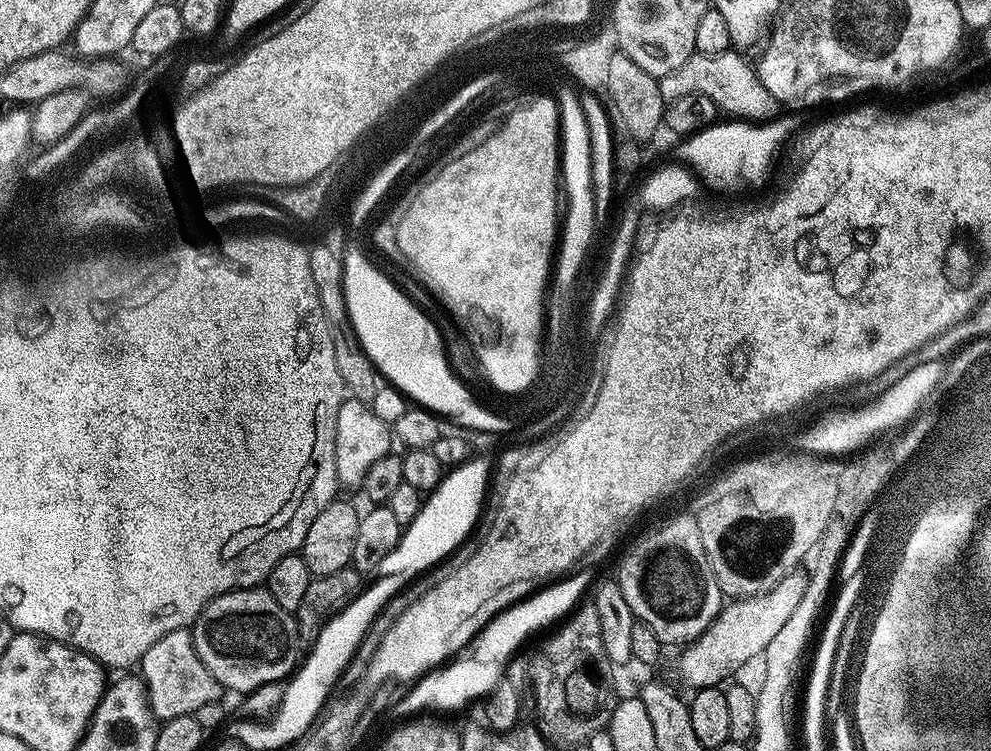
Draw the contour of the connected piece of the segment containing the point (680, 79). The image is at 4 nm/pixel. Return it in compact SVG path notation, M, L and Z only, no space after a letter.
M729 50L714 56L696 52L690 58L686 58L686 62L682 62L682 66L678 66L678 70L670 70L670 74L659 77L662 98L666 102L673 102L680 98L686 98L686 94L706 94L706 98L713 100L723 113L724 111L729 112L729 117L749 122L769 122L777 119L782 112L780 111L779 95L766 90L761 73L759 71L756 73L740 56L743 55L736 50Z

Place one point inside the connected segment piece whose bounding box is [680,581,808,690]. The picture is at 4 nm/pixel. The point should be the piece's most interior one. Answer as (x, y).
(743, 628)

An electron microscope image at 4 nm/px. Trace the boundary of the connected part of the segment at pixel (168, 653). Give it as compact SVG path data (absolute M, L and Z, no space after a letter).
M176 628L166 634L150 650L146 650L142 661L143 677L153 689L160 688L160 704L168 708L167 719L179 716L190 716L196 713L198 706L206 706L206 702L217 702L221 699L220 683L206 670L202 658L198 658L196 647L192 641L192 633L188 628Z

